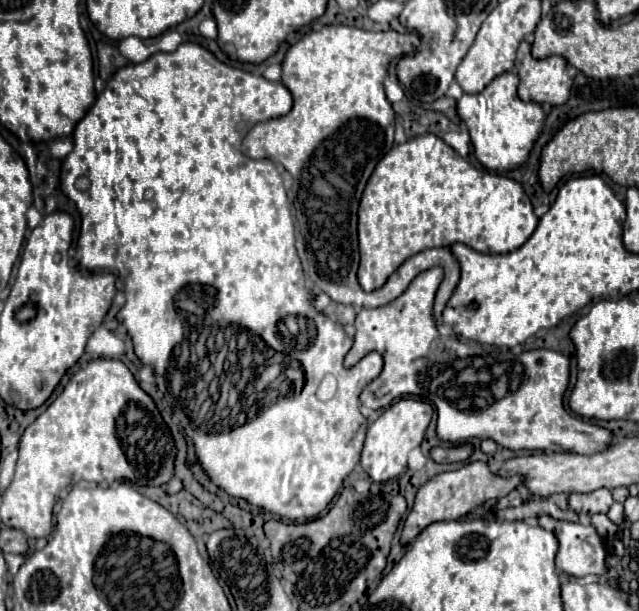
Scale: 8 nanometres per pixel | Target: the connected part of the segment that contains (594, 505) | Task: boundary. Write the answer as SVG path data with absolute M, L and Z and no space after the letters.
M599 488L593 492L583 492L583 494L571 494L569 496L569 508L575 510L577 514L595 514L595 512L609 512L609 502L611 492L607 488Z

